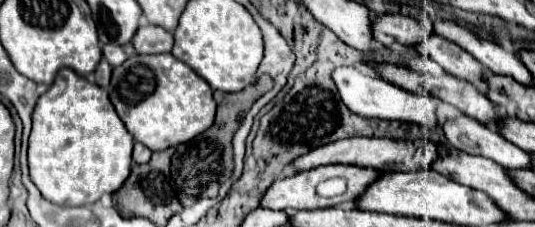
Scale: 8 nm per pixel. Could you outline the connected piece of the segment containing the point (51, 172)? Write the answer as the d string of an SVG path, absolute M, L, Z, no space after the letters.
M62 68L52 86L40 96L32 116L32 134L28 146L30 178L38 186L42 196L54 204L90 206L98 202L102 194L112 194L124 184L132 166L132 148L134 138L126 130L124 122L118 118L108 98L108 92L98 84L90 84L84 76L76 74L74 70Z

